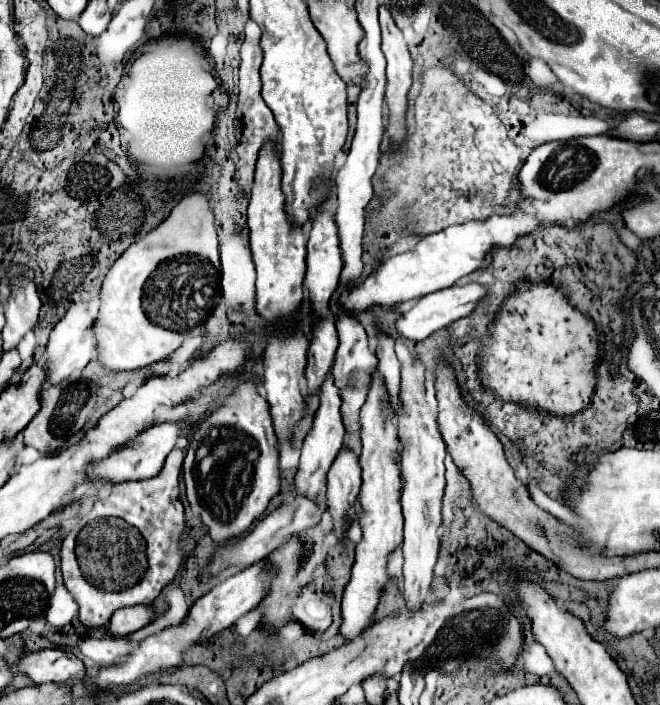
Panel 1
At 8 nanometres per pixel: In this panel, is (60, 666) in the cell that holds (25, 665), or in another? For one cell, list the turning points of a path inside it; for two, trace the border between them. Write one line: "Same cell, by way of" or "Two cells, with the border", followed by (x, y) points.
Same cell, by way of (56, 669)

